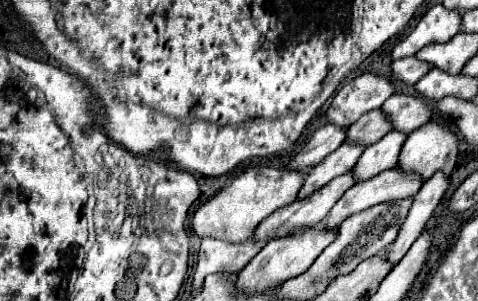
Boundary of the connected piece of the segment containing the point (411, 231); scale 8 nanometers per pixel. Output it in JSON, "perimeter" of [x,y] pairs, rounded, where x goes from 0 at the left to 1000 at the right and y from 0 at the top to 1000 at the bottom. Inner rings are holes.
{"perimeter":[[[904,585],[895,605],[883,611],[883,625],[874,631],[874,645],[862,658],[862,684],[858,704],[828,784],[828,797],[820,804],[820,817],[812,817],[803,837],[808,864],[828,884],[841,850],[858,831],[858,817],[870,804],[870,791],[883,777],[891,738],[900,731],[904,704],[912,698],[912,684],[921,678],[929,638],[937,631],[937,591],[933,585]]]}

